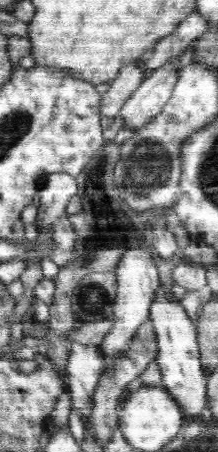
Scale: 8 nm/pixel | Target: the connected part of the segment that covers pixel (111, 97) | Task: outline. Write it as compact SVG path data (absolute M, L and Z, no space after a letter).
M132 61L117 73L116 79L110 82L109 90L102 94L102 101L100 101L100 117L103 119L101 126L106 141L113 141L118 131L122 129L122 125L112 124L112 119L121 115L125 101L128 101L128 98L138 89L139 85L144 80L144 63Z

